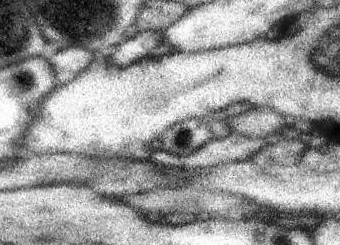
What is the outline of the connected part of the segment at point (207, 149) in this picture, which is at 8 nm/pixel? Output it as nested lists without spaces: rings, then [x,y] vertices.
[[[236,132],[230,133],[222,139],[212,139],[210,143],[202,145],[192,155],[172,155],[163,147],[152,151],[149,159],[164,165],[164,167],[176,167],[176,169],[204,169],[205,167],[218,167],[218,165],[230,165],[241,161],[251,160],[258,151],[267,146],[265,138],[248,137]]]

